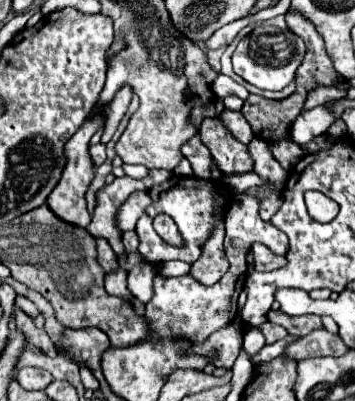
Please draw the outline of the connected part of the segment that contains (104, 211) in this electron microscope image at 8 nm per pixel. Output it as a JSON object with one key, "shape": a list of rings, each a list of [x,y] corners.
{"shape":[[[152,169],[149,175],[141,180],[122,176],[114,178],[112,184],[106,184],[102,190],[96,194],[96,208],[92,214],[92,222],[88,224],[88,232],[94,238],[106,238],[112,246],[112,250],[122,256],[124,254],[124,244],[122,244],[122,232],[116,224],[116,214],[120,206],[126,202],[126,198],[136,192],[136,190],[148,190],[156,184],[162,184],[172,177],[172,172],[164,169]]]}

